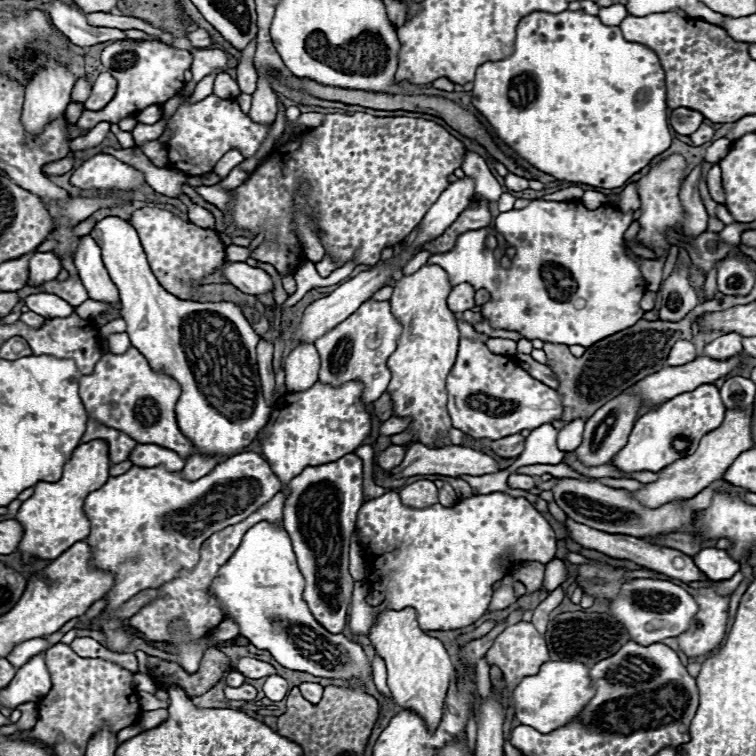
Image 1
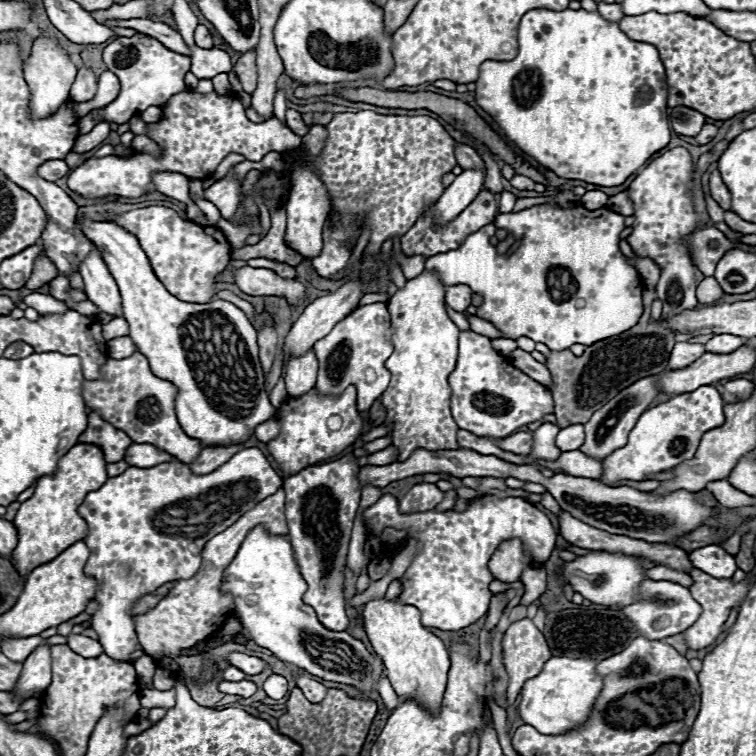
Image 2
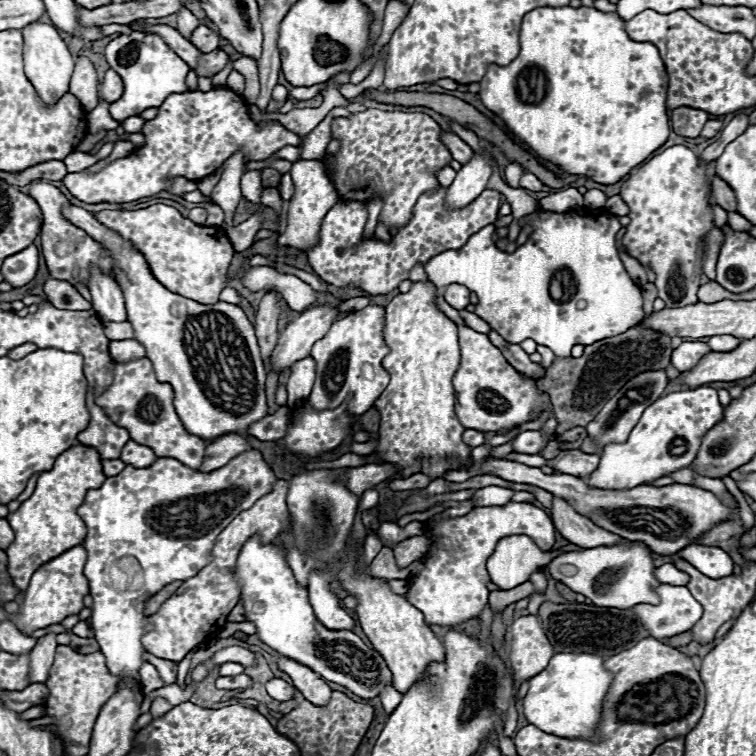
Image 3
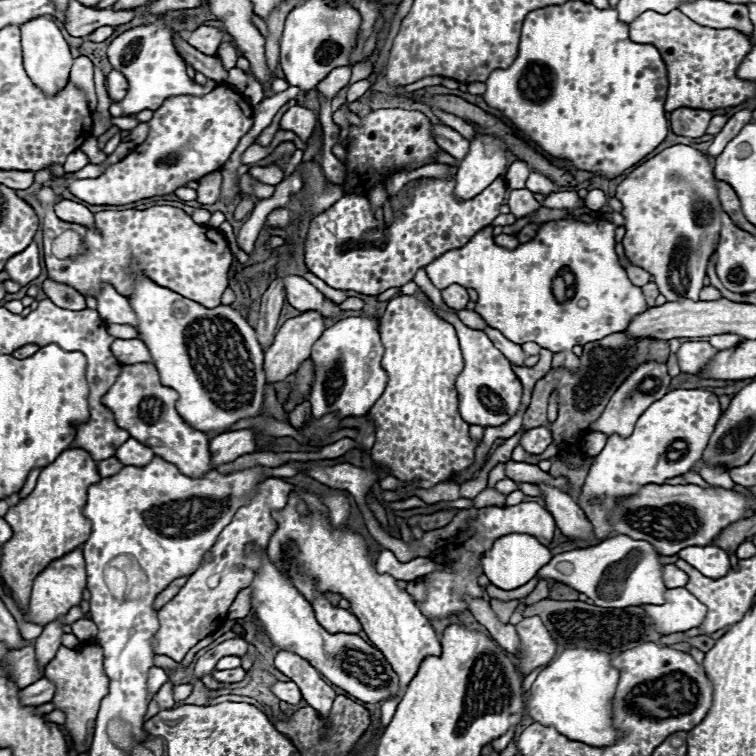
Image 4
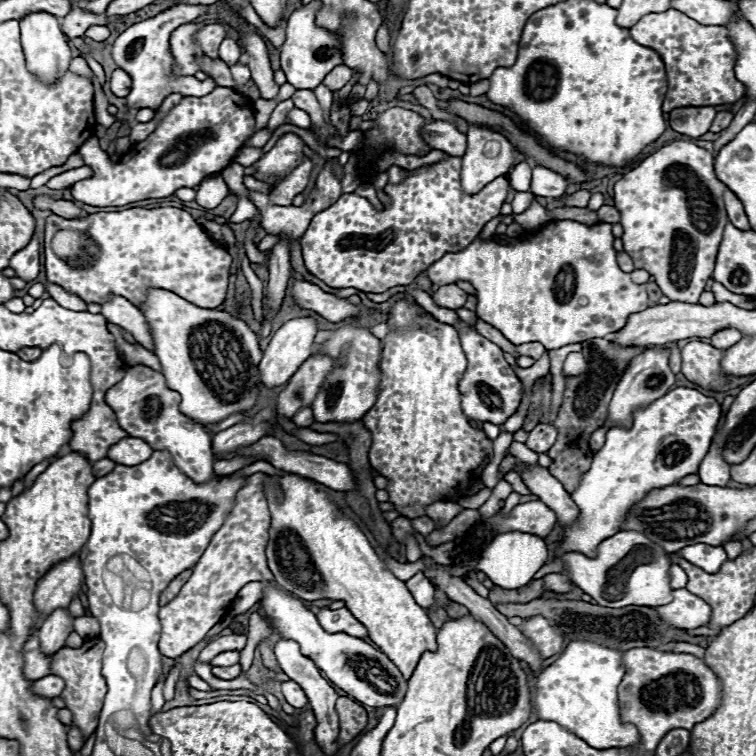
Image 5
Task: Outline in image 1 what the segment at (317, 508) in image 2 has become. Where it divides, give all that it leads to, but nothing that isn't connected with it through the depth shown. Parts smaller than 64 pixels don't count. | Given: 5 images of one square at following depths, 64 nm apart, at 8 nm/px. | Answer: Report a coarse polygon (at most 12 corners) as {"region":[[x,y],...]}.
{"region":[[362,462],[292,478],[284,528],[304,600],[332,634],[354,588],[348,546]]}

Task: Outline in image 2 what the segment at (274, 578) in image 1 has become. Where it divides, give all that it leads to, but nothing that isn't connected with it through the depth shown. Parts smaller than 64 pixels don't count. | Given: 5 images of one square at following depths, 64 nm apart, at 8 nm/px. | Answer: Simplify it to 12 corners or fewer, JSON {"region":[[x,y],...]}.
{"region":[[252,528],[220,590],[290,668],[374,690],[382,660],[326,630],[286,534]]}

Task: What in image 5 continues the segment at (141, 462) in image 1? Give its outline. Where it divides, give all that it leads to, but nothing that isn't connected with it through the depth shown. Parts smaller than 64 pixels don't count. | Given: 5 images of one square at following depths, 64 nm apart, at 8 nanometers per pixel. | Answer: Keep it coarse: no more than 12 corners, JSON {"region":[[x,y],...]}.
{"region":[[128,436],[108,450],[122,466],[146,462],[154,450]]}

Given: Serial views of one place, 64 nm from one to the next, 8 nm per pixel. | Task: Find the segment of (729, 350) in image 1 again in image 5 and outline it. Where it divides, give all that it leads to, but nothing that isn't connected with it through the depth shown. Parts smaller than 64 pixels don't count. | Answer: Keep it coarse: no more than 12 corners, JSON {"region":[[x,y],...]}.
{"region":[[728,328],[710,338],[710,344],[726,350],[734,346],[742,334]]}

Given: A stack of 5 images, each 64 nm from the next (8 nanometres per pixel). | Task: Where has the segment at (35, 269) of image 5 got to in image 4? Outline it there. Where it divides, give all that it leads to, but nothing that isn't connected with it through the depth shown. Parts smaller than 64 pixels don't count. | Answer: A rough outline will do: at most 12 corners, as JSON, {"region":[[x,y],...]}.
{"region":[[36,242],[8,258],[10,280],[26,286],[40,274]]}

